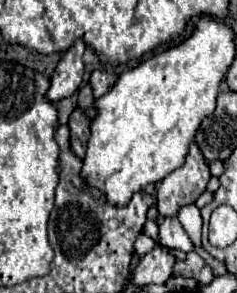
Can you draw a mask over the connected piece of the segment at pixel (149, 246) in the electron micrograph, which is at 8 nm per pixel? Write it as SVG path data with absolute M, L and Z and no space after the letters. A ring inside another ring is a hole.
M142 233L142 235L136 239L134 247L140 251L140 253L136 253L136 257L140 257L140 259L142 259L148 251L152 251L152 249L156 247L156 241L154 241L154 239L150 239L148 235L144 235L144 233Z

